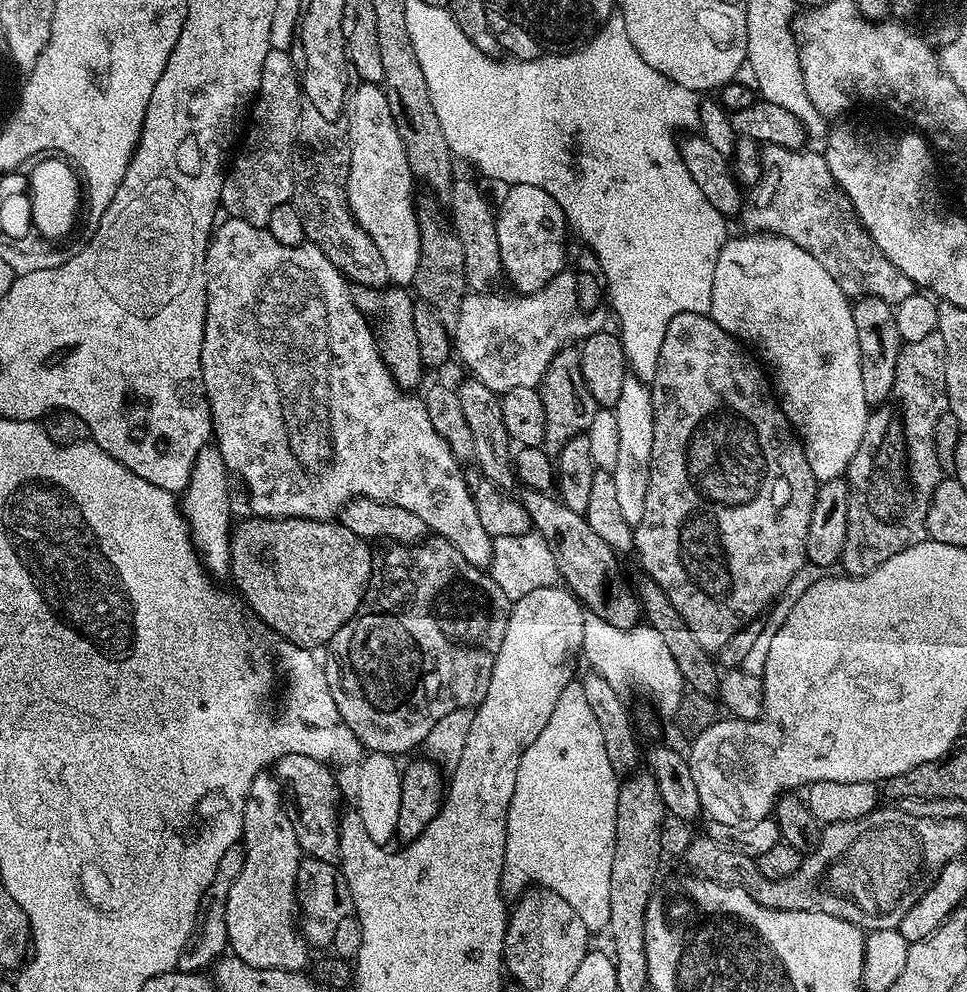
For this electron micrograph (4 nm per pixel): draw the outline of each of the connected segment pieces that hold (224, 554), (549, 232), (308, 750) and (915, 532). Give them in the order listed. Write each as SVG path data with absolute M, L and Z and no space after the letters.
M215 446L198 450L194 470L182 493L182 511L192 534L192 544L200 554L200 562L209 573L227 573L230 569L230 536L232 535L232 504L228 501L230 473Z
M513 184L495 209L498 230L498 250L507 283L512 283L517 293L531 294L542 290L550 278L565 271L564 243L570 237L570 225L562 206L538 186Z
M304 648L304 660L292 660L292 678L286 682L288 693L284 696L284 705L280 713L270 712L260 720L260 728L268 732L268 761L275 765L272 756L282 758L286 754L306 754L306 758L318 758L329 766L336 764L359 765L366 749L358 742L354 730L346 726L338 706L334 706L334 694L330 694L329 673L320 669L316 661L317 653Z
M937 330L927 334L918 342L908 342L903 345L898 354L898 366L894 370L894 390L890 390L890 398L879 405L869 415L866 422L866 430L862 434L862 442L858 442L858 450L854 450L854 458L850 458L850 466L846 473L848 481L849 505L846 509L846 542L842 546L839 567L849 576L864 576L870 570L882 566L886 558L894 558L902 550L920 543L926 536L926 510L930 510L930 498L942 479L938 454L934 450L934 426L938 426L938 418L948 411L948 395L946 394L946 342L942 334Z

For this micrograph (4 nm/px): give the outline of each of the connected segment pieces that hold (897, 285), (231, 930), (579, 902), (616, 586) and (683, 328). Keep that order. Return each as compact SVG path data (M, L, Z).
M766 144L762 148L762 178L751 189L752 196L743 201L738 217L739 223L745 224L745 229L759 230L764 234L773 236L785 236L794 246L802 246L818 263L826 269L826 274L838 282L840 289L849 298L869 296L880 298L890 305L897 305L904 298L910 298L914 293L914 286L882 250L870 238L870 234L864 228L864 223L856 216L854 206L848 195L836 184L834 174L830 174L830 166L824 161L819 151L808 152L799 148L787 148L781 144Z
M271 771L259 772L250 782L242 818L242 847L244 849L242 874L234 878L230 894L226 898L226 934L231 955L242 958L246 966L258 966L262 970L299 972L307 969L310 964L310 959L308 960L310 945L300 935L296 907L296 879L302 853L298 846L298 834L294 834L292 817L286 811L284 790Z
M570 682L566 690L562 690L562 698L558 698L554 706L554 714L550 714L550 722L546 722L546 727L542 729L542 734L526 746L522 758L518 762L518 778L514 782L514 798L510 798L508 807L508 821L506 822L506 858L504 859L504 869L500 879L500 887L504 889L509 897L516 898L521 895L529 886L539 886L548 888L558 898L566 898L570 906L586 922L589 933L596 934L596 931L607 929L610 922L610 866L614 866L614 838L616 837L616 811L618 810L618 794L620 793L621 781L617 772L610 764L609 755L606 754L605 743L602 740L601 727L594 718L593 711L590 710L589 703L586 702L585 691L580 682Z
M524 488L522 503L530 514L532 526L540 532L557 563L559 579L587 611L593 612L611 626L632 628L642 620L642 609L630 580L620 569L621 557L584 521L581 513L561 504L555 495Z
M683 312L674 318L670 318L670 326L666 326L666 338L662 338L662 350L658 354L658 366L656 367L656 373L652 379L650 389L653 400L653 454L649 466L649 486L646 489L645 509L642 513L641 521L634 526L634 556L640 559L640 564L644 567L641 568L643 575L650 577L654 582L658 582L658 586L662 586L662 590L666 590L666 598L670 598L670 602L674 605L674 610L678 610L678 614L682 614L682 622L686 622L686 626L690 626L690 630L694 633L694 638L709 654L716 654L722 646L726 645L726 642L730 641L730 638L734 637L734 634L737 634L738 630L752 620L761 619L769 611L786 590L790 578L793 578L798 568L806 561L806 546L804 543L806 542L806 534L810 530L810 514L814 510L814 498L816 497L818 481L810 470L810 462L806 462L806 454L803 446L800 444L800 437L796 435L792 425L784 417L783 410L780 409L773 389L770 387L770 380L766 375L765 369L758 363L757 357L745 345L741 344L735 336L731 336L729 332L722 330L722 326L718 326L718 322L714 322L711 315Z

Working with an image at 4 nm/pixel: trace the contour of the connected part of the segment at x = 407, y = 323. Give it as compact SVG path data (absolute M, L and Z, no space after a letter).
M400 286L357 287L354 299L358 310L368 319L382 362L390 370L394 382L402 389L416 390L416 387L421 387L420 379L426 375L426 369L422 354L418 354L418 337L414 330L414 300L404 292L407 291Z

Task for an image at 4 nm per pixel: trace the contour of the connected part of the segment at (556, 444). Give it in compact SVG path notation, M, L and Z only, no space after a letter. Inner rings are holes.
M569 346L554 354L546 374L540 379L538 391L542 398L542 410L546 410L546 432L542 447L545 452L555 454L562 450L562 446L566 446L566 442L570 442L570 438L587 433L598 410L590 390L586 390L580 353L575 347Z

